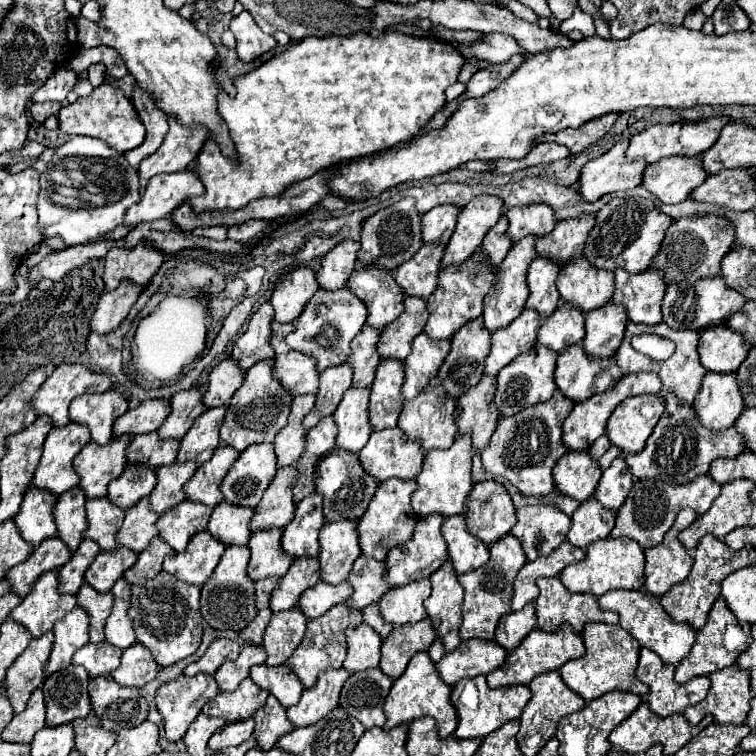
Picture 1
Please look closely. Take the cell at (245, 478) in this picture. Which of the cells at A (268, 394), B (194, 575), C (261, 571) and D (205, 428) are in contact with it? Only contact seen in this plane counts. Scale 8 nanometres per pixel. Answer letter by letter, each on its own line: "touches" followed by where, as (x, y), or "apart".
A: touches (254, 445)
B: apart
C: apart
D: apart

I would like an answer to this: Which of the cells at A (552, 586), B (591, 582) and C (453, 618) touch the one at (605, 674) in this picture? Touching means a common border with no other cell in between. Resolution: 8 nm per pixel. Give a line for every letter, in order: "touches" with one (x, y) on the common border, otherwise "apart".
A: touches (600, 622)
B: apart
C: apart

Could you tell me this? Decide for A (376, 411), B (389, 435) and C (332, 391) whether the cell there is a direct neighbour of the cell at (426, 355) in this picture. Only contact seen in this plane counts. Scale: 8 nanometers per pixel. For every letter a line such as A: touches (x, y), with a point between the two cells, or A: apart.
A: touches (403, 381)
B: apart
C: apart

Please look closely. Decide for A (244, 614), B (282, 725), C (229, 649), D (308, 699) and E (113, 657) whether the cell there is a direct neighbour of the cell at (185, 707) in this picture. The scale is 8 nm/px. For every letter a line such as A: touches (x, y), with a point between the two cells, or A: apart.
A: apart
B: apart
C: touches (196, 674)
D: apart
E: apart

